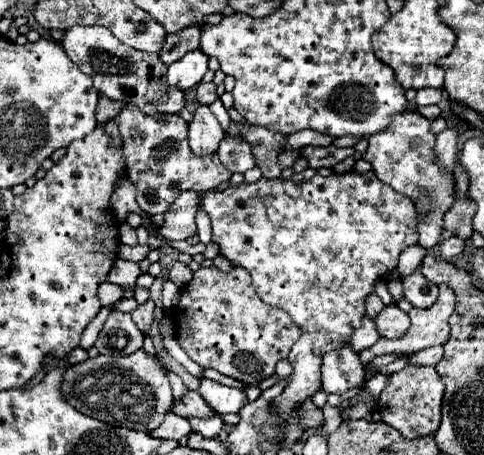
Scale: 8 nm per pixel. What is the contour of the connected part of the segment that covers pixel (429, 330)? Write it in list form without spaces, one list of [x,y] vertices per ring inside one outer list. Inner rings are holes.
[[[439,285],[439,297],[437,297],[437,301],[429,309],[411,309],[409,311],[409,319],[411,319],[409,333],[405,337],[401,337],[401,339],[385,339],[385,337],[379,337],[379,341],[373,347],[363,349],[359,353],[361,355],[361,363],[367,365],[369,361],[373,361],[379,355],[389,355],[389,353],[411,355],[411,353],[417,353],[417,351],[421,351],[425,347],[443,345],[449,339],[449,323],[447,323],[447,319],[451,317],[453,309],[455,309],[455,295],[453,295],[453,291],[447,285]]]

